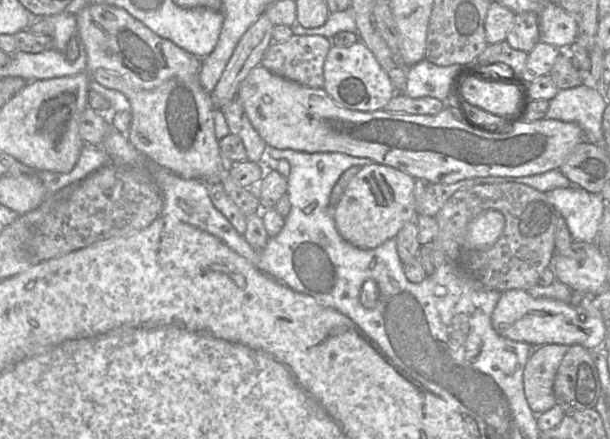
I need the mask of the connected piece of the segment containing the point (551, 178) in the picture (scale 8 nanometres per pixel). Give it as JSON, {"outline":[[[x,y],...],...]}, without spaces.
{"outline":[[[554,169],[539,175],[527,177],[476,177],[469,181],[475,181],[478,184],[501,184],[501,183],[519,183],[536,189],[539,192],[547,193],[556,188],[568,188],[575,186],[567,179],[559,169]]]}

